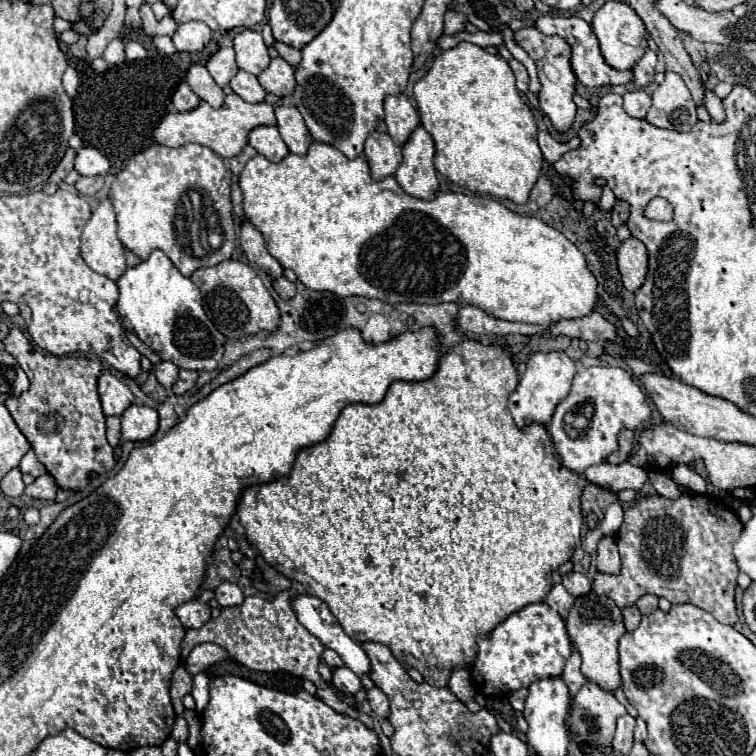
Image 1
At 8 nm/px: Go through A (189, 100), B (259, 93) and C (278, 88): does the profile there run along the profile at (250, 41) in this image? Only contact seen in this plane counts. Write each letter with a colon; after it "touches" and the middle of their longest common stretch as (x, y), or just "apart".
A: apart
B: touches (249, 72)
C: touches (266, 67)

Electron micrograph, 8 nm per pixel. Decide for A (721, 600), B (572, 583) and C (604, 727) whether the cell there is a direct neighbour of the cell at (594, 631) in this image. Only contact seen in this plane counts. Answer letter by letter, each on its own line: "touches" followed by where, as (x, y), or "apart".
A: touches (608, 598)
B: touches (583, 594)
C: touches (599, 686)

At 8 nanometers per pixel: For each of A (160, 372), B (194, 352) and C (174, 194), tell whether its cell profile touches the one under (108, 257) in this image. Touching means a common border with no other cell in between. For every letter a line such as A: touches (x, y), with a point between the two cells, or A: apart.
A: apart
B: touches (121, 274)
C: touches (116, 221)

